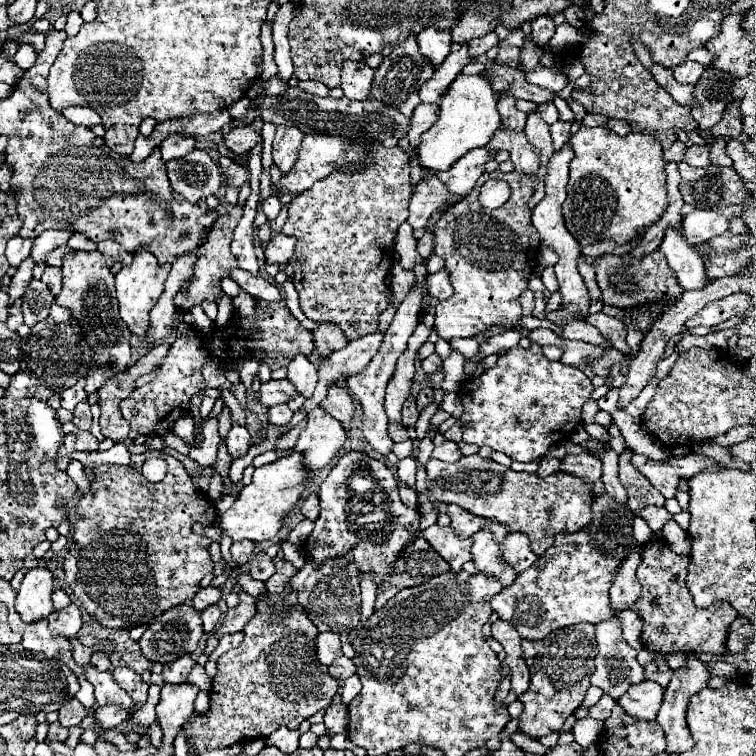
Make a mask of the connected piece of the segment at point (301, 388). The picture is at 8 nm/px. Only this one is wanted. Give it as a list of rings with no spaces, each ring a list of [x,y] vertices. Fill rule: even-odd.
[[[296,355],[288,365],[288,381],[292,381],[302,397],[312,397],[316,387],[316,367],[304,355]]]

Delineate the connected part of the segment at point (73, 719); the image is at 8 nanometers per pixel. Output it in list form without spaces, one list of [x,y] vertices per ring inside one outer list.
[[[72,697],[72,699],[68,699],[62,707],[60,707],[60,723],[64,725],[64,727],[74,727],[74,725],[78,725],[86,715],[92,715],[94,713],[94,709],[96,707],[90,707],[88,711],[86,711],[86,707],[76,699],[76,697]]]

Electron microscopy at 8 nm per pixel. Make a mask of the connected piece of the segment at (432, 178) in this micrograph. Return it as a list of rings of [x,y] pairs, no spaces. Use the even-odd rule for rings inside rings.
[[[426,175],[422,183],[414,187],[414,193],[410,199],[408,223],[414,229],[424,229],[428,225],[428,219],[436,211],[440,211],[440,207],[452,205],[456,201],[460,199],[452,199],[452,195],[448,195],[448,189],[444,187],[444,183],[440,183],[436,175]]]

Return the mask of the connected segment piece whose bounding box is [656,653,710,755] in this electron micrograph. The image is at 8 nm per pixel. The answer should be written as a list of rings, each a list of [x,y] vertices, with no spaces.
[[[686,653],[686,657],[688,657],[688,665],[674,671],[674,677],[672,677],[672,681],[668,683],[668,687],[664,691],[664,703],[662,703],[662,707],[658,711],[658,719],[656,719],[662,725],[664,733],[666,733],[666,741],[668,741],[666,753],[668,755],[680,755],[680,753],[684,753],[684,751],[688,751],[688,749],[694,747],[694,739],[692,739],[692,735],[690,735],[690,731],[686,727],[686,707],[688,707],[690,697],[694,693],[702,691],[708,685],[708,681],[710,681],[710,669],[708,669],[708,665],[700,663],[694,657],[694,653]]]

